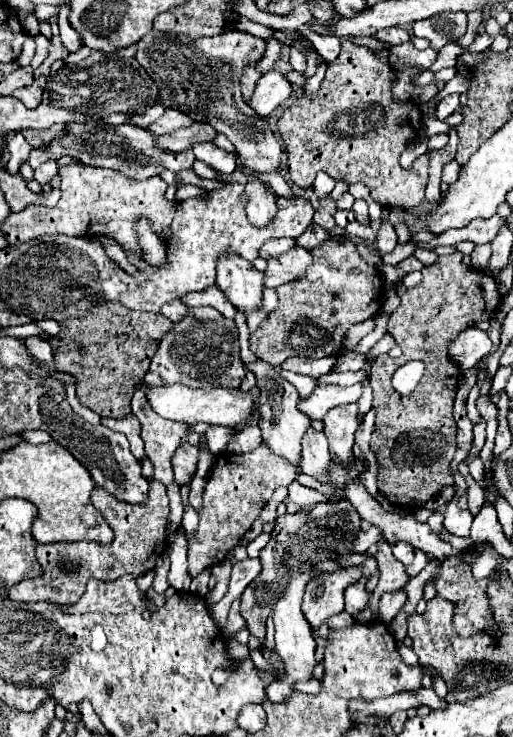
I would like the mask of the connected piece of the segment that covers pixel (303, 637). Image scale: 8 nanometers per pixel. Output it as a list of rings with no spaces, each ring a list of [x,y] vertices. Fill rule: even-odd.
[[[292,574],[290,584],[284,592],[284,596],[278,600],[276,608],[274,608],[274,624],[276,624],[276,652],[280,654],[282,666],[284,666],[284,678],[282,680],[274,680],[266,690],[268,699],[274,703],[281,703],[294,692],[294,684],[296,682],[306,682],[312,680],[312,672],[316,666],[316,640],[312,636],[310,624],[306,622],[302,610],[300,610],[300,602],[302,602],[302,594],[304,594],[304,586],[308,584],[310,576],[308,574]]]

